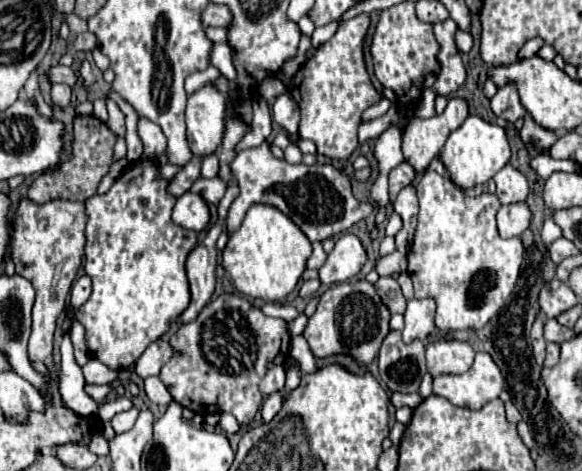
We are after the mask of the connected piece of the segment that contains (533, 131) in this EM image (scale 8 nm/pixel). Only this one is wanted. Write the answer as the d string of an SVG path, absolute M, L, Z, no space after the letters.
M528 114L524 116L524 128L520 130L520 138L524 144L532 144L542 152L548 152L552 148L552 144L558 140L558 136L552 130L538 126Z

